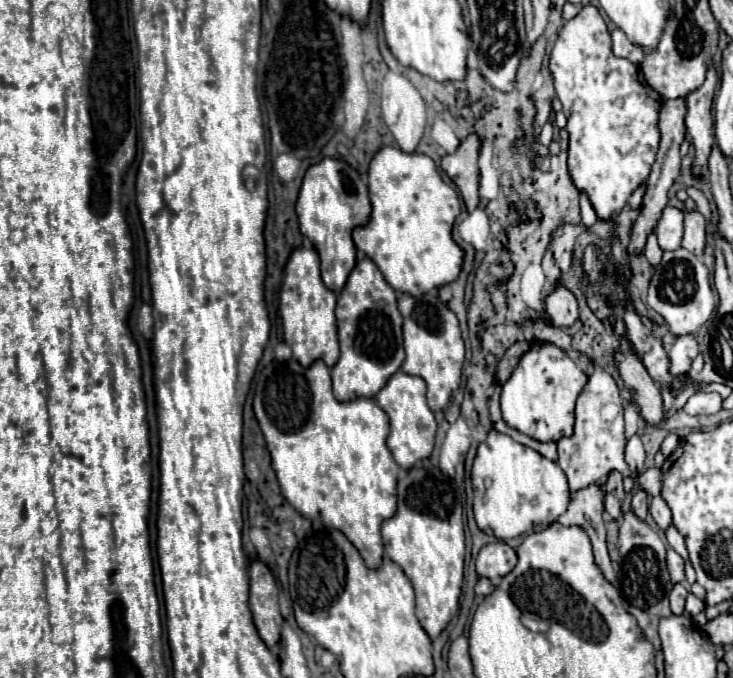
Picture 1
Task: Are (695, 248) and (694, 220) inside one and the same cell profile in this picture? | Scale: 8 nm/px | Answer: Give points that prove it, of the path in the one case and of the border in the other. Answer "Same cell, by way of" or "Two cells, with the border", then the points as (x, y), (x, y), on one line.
Same cell, by way of (697, 234)

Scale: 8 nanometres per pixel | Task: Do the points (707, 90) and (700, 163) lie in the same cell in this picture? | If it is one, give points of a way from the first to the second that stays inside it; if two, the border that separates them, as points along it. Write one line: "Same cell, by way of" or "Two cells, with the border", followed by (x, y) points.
Same cell, by way of (704, 127)

